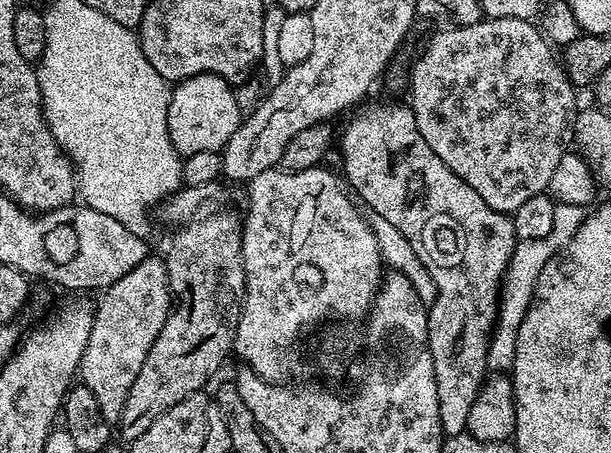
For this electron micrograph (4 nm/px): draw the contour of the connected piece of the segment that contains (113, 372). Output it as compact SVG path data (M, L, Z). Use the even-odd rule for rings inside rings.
M150 255L140 264L118 279L103 293L97 305L94 305L92 326L84 354L81 357L78 377L79 380L93 392L98 407L105 419L111 423L119 422L120 412L126 403L126 395L130 395L130 387L134 387L134 379L138 379L138 371L142 371L142 363L154 347L154 339L158 339L162 327L172 310L171 289L168 288L168 273L165 262Z

